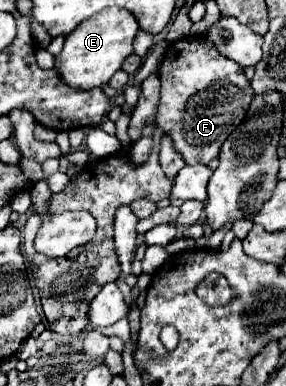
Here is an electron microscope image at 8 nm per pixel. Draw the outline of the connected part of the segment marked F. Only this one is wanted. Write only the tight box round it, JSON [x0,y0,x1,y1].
[125,37,253,163]

